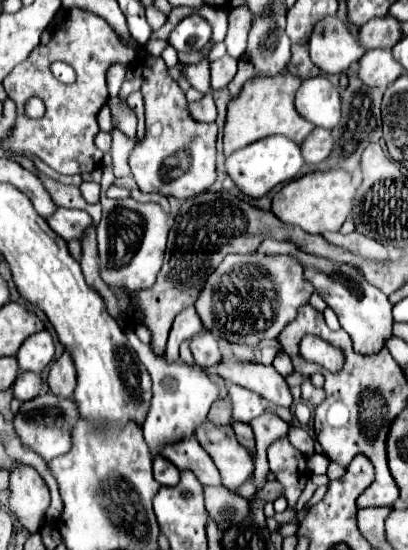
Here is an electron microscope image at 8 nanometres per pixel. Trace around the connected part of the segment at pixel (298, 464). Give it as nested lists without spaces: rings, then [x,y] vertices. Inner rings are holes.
[[[281,436],[273,444],[269,444],[267,456],[269,456],[269,468],[275,474],[277,482],[283,484],[285,488],[283,496],[287,498],[289,508],[293,508],[309,478],[305,456],[289,442],[287,436]]]

